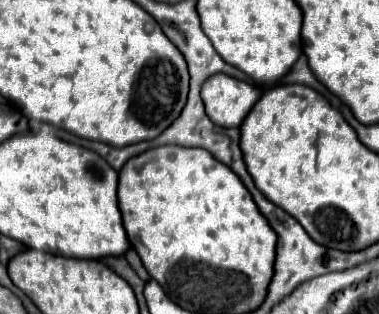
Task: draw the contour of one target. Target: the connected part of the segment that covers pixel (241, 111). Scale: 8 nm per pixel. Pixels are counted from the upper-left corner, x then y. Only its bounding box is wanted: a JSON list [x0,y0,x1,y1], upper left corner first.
[201,74,263,128]

